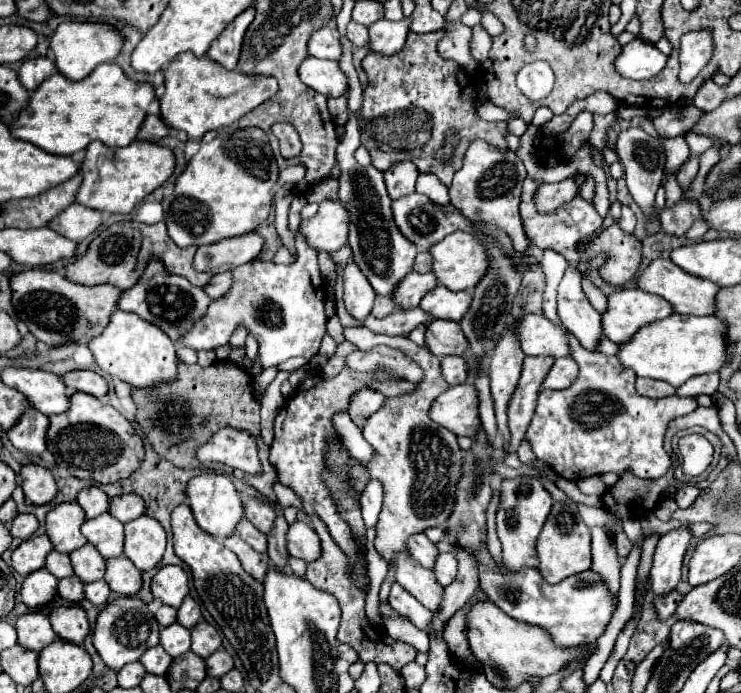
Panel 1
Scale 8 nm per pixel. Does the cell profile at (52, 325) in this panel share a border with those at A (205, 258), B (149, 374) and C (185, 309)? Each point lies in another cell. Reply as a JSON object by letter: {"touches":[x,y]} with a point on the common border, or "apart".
{"A":"apart","B":{"touches":[103,329]},"C":{"touches":[117,300]}}

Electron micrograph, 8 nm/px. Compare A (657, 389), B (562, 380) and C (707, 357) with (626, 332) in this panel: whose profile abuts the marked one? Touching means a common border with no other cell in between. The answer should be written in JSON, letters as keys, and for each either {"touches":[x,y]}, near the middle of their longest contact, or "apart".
{"A":"apart","B":"apart","C":{"touches":[643,326]}}

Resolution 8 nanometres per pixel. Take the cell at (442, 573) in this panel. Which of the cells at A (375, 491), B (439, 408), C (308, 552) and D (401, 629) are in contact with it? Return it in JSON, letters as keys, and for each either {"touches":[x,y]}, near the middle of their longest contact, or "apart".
{"A":"apart","B":"apart","C":"apart","D":"apart"}

